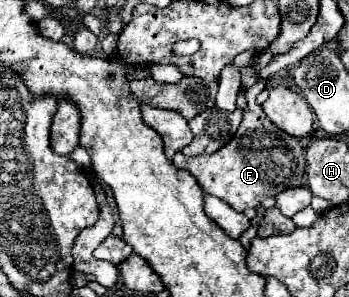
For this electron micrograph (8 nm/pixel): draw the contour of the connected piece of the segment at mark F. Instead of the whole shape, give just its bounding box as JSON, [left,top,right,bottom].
[173,80,305,212]

